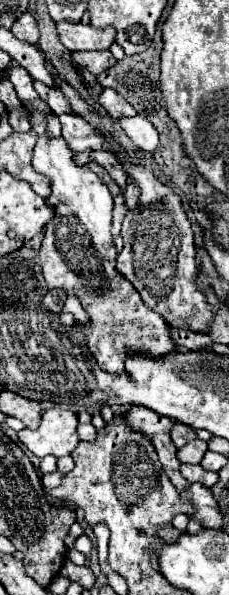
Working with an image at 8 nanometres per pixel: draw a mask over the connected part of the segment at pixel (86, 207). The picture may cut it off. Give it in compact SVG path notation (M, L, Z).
M31 112L29 122L39 134L31 164L35 172L49 180L51 196L47 200L55 206L55 216L45 226L45 238L39 252L45 284L49 290L63 290L67 296L77 296L81 300L89 322L77 322L77 328L85 332L89 352L97 358L101 370L127 376L127 354L163 358L177 346L169 334L165 318L151 312L133 284L115 268L119 252L111 236L113 196L109 188L95 172L89 172L87 166L77 166L73 162L73 152L67 148L63 138L45 138L45 114Z

